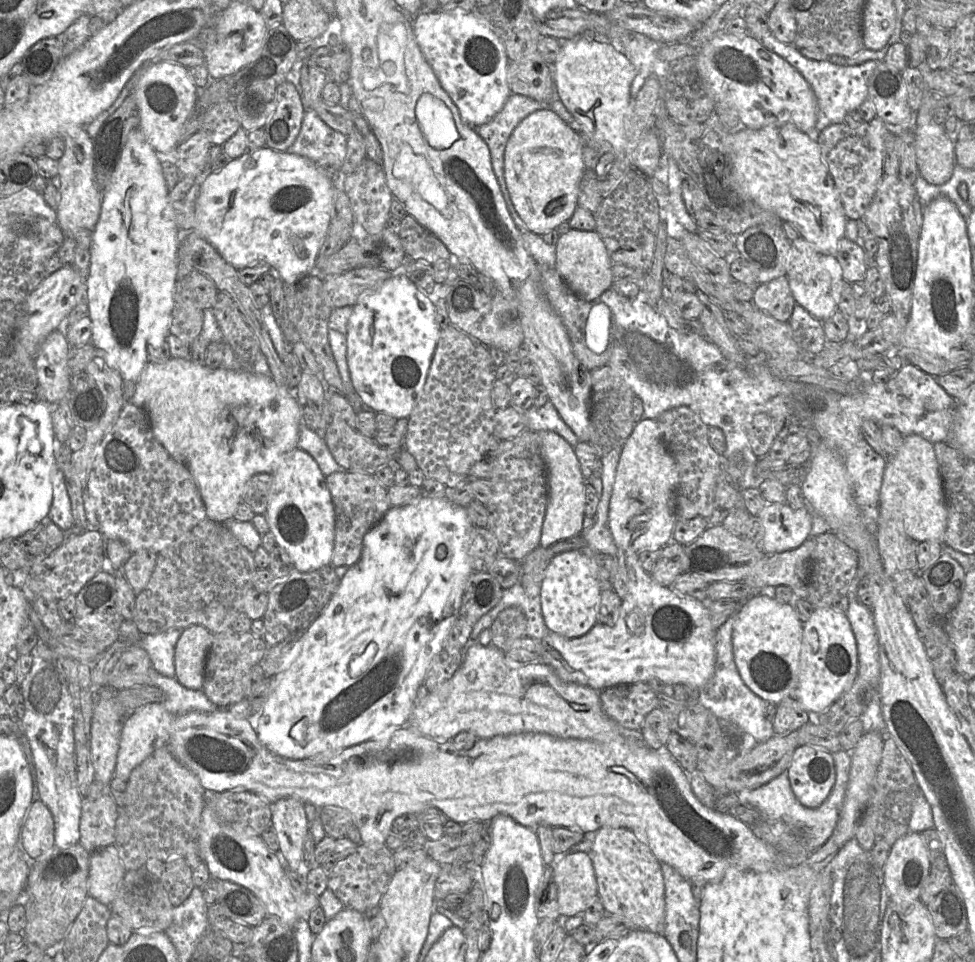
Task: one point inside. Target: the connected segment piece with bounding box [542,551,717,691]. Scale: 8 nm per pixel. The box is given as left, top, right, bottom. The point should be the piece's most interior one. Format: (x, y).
(659, 634)

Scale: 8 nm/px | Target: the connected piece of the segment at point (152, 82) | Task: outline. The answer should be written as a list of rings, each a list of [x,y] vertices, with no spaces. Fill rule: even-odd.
[[[153,62],[136,76],[132,93],[139,110],[140,130],[159,156],[171,156],[180,144],[182,129],[198,98],[188,69],[180,64]]]

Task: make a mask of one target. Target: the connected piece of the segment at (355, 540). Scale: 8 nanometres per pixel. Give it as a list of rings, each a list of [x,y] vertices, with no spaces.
[[[345,470],[326,476],[326,483],[331,493],[336,516],[331,566],[351,567],[361,557],[365,534],[375,527],[391,508],[387,489],[379,483],[374,475]]]

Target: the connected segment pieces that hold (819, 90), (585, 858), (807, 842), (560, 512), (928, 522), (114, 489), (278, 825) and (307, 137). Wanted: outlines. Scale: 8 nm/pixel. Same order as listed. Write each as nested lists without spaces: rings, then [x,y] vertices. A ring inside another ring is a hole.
[[[772,33],[760,38],[759,41],[767,49],[778,54],[798,70],[811,86],[818,104],[816,122],[818,133],[829,125],[843,123],[846,114],[852,110],[857,110],[868,98],[869,80],[879,62],[869,60],[860,65],[841,66],[832,63],[829,59],[821,61],[809,59],[791,44],[779,41]]]
[[[570,851],[553,865],[561,919],[582,914],[598,897],[594,866],[587,853]]]
[[[841,749],[832,754],[835,764],[836,780],[834,787],[827,799],[818,808],[806,808],[795,797],[787,772],[777,776],[769,783],[757,789],[745,789],[737,793],[741,803],[747,803],[757,808],[765,819],[784,822],[796,829],[801,835],[803,846],[810,853],[824,845],[834,832],[838,823],[846,789],[849,782],[851,766],[851,752]]]
[[[541,431],[539,434],[548,480],[548,497],[540,546],[550,547],[582,533],[585,517],[585,478],[573,446],[555,432]]]
[[[916,434],[904,436],[898,451],[887,459],[880,489],[879,518],[901,521],[906,534],[917,543],[928,540],[942,543],[947,526],[943,484],[933,443],[922,436]]]
[[[131,402],[123,405],[116,423],[98,444],[86,488],[95,501],[98,530],[106,540],[121,540],[132,553],[147,549],[158,554],[208,519],[205,504],[189,469],[172,458],[156,440],[146,413]]]
[[[284,797],[270,804],[271,827],[279,840],[279,851],[287,863],[287,868],[306,876],[309,870],[304,870],[303,845],[309,831],[304,803],[299,799]]]
[[[306,110],[299,134],[286,150],[317,166],[341,168],[347,150],[347,136],[328,126],[313,110]]]

